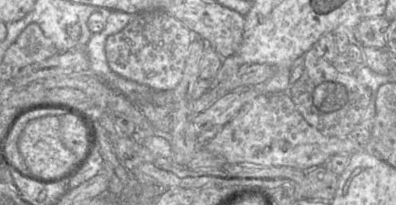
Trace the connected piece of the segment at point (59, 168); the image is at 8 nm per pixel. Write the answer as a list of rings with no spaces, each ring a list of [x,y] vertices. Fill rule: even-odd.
[[[53,115],[31,121],[19,139],[18,150],[29,172],[45,180],[64,176],[76,157],[63,143],[59,118]]]

